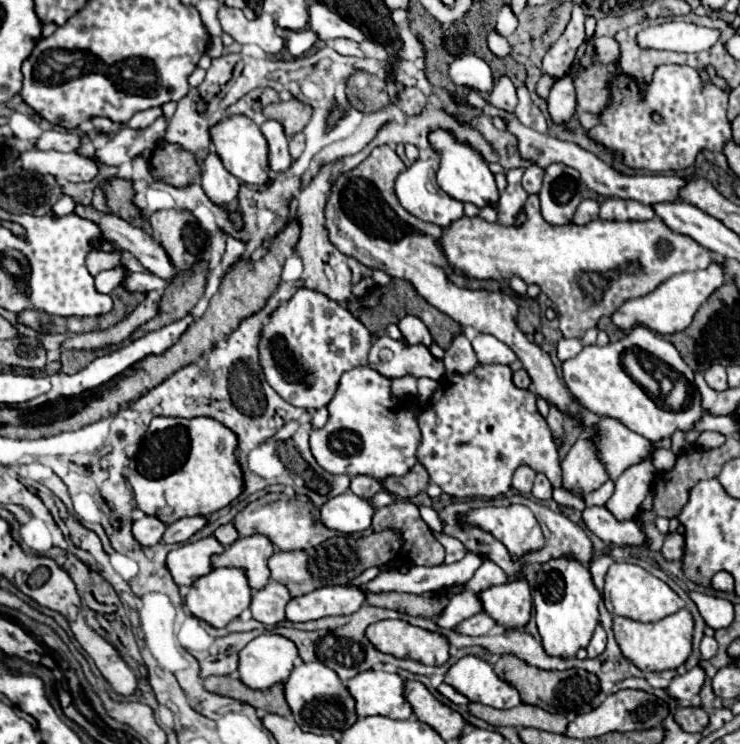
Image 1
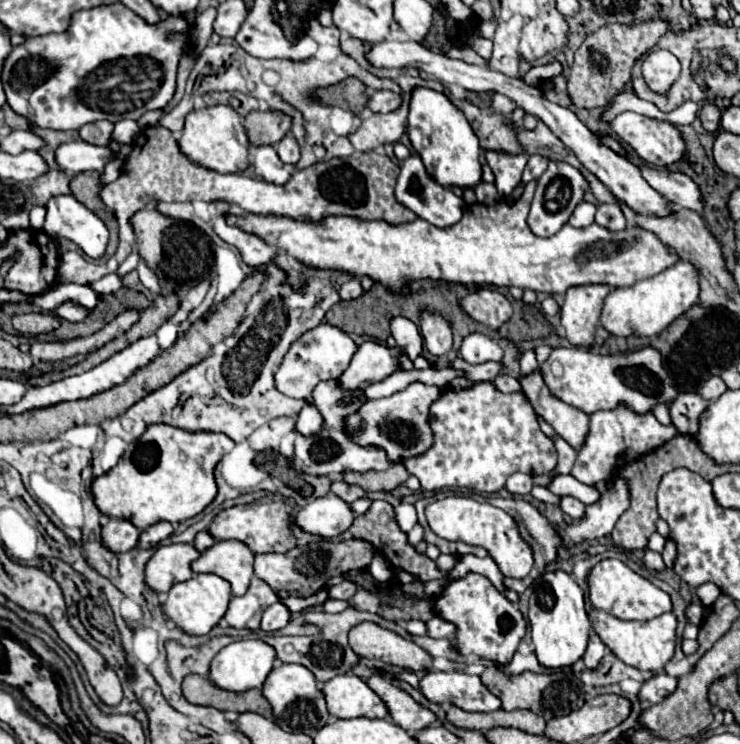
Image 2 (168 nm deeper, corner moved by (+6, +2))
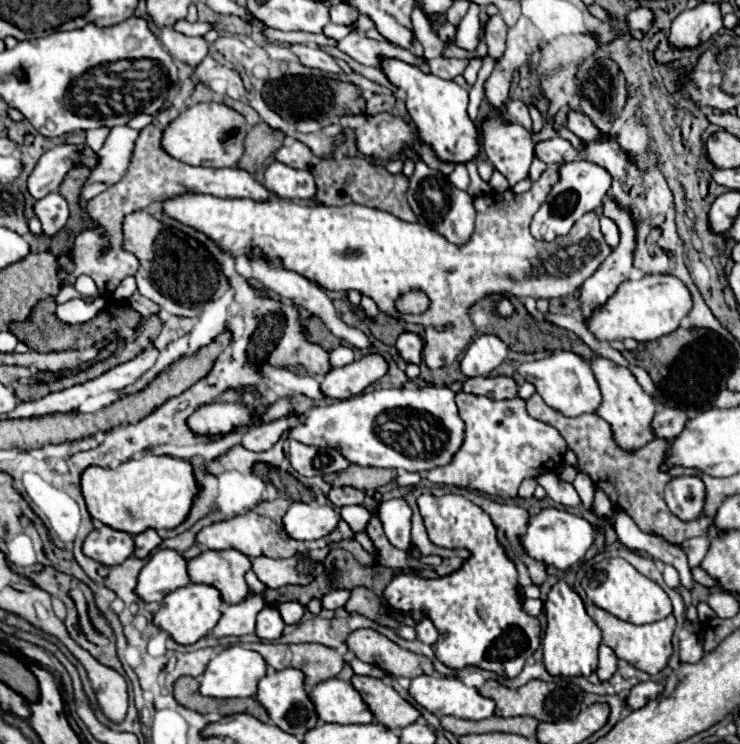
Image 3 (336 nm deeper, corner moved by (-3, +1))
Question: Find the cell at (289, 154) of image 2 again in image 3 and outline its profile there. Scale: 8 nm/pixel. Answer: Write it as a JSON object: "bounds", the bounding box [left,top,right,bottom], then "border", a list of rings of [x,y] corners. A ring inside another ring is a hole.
{"bounds":[276,141,314,169],"border":[[[288,141],[286,145],[282,145],[276,153],[276,159],[294,169],[310,169],[314,163],[312,151],[300,141]]]}

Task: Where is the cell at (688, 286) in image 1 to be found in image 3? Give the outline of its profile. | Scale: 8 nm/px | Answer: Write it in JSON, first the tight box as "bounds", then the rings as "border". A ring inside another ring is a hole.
{"bounds":[588,268,692,343],"border":[[[633,268],[630,279],[624,281],[618,291],[608,299],[608,303],[588,319],[588,329],[600,341],[624,341],[632,337],[640,343],[656,341],[662,335],[676,331],[682,319],[688,317],[692,309],[692,295],[688,287],[676,275],[648,275]]]}

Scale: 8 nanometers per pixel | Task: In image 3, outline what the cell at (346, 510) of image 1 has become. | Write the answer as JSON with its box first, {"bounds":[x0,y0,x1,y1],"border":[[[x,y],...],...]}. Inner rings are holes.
{"bounds":[284,501,342,541],"border":[[[296,501],[284,515],[284,529],[298,541],[312,541],[330,535],[340,521],[342,515],[334,505]]]}

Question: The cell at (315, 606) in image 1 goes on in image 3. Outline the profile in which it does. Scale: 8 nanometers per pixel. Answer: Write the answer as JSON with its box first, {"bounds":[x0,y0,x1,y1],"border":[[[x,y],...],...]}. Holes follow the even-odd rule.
{"bounds":[256,607,286,641],"border":[[[266,607],[258,613],[258,619],[256,619],[256,635],[260,639],[266,639],[266,641],[272,641],[272,639],[278,639],[284,631],[286,623],[282,619],[282,615],[278,613],[276,607]]]}

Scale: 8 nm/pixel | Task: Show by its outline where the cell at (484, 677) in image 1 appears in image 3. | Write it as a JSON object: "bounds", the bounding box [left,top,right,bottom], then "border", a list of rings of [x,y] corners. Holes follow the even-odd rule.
{"bounds":[408,675,496,719],"border":[[[420,675],[416,679],[412,679],[412,685],[408,689],[408,693],[416,699],[418,705],[422,705],[424,709],[428,709],[430,713],[444,717],[444,715],[454,715],[460,719],[486,719],[494,715],[496,703],[484,695],[478,693],[478,689],[464,685],[460,679],[456,677],[438,677],[438,675]]]}

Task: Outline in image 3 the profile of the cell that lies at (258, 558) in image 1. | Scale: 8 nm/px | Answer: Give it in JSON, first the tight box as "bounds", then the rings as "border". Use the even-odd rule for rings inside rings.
{"bounds":[188,549,250,603],"border":[[[204,549],[198,557],[188,561],[188,575],[192,583],[208,583],[220,589],[226,603],[240,603],[248,595],[250,589],[244,575],[250,569],[250,559],[236,549]]]}

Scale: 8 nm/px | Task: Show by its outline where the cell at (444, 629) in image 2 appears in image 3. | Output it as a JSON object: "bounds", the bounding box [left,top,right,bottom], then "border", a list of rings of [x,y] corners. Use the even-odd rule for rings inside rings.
{"bounds":[416,617,438,645],"border":[[[426,617],[426,619],[422,619],[418,625],[416,625],[416,631],[418,631],[418,639],[420,641],[424,641],[424,643],[428,643],[428,645],[434,645],[436,643],[436,639],[438,639],[438,631],[436,631],[436,627],[434,627],[434,623]]]}

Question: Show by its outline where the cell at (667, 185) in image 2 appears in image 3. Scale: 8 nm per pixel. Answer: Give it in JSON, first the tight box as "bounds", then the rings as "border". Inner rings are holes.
{"bounds":[568,113,606,141],"border":[[[570,113],[568,129],[574,135],[578,135],[582,141],[604,141],[606,139],[606,135],[584,113]]]}

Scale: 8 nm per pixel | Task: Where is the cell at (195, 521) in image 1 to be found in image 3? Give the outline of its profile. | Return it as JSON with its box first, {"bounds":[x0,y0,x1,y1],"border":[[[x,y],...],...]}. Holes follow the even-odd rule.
{"bounds":[134,529,162,559],"border":[[[148,529],[134,537],[134,545],[136,545],[134,555],[140,559],[146,559],[156,547],[160,547],[160,543],[162,543],[162,537],[154,529]]]}

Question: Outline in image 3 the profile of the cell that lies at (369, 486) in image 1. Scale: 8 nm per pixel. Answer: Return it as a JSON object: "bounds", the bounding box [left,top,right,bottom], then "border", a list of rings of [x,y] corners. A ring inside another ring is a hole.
{"bounds":[328,487,364,507],"border":[[[332,487],[332,491],[328,493],[328,499],[330,499],[336,507],[362,505],[364,493],[362,493],[360,489],[354,489],[354,487]]]}

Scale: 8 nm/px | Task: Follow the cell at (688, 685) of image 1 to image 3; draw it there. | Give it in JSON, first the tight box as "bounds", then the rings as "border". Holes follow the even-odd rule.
{"bounds":[626,681,664,709],"border":[[[646,681],[646,683],[638,683],[636,687],[632,687],[630,695],[626,697],[626,705],[632,709],[640,709],[644,707],[648,701],[656,699],[656,695],[660,695],[660,691],[664,691],[664,687],[656,681]]]}

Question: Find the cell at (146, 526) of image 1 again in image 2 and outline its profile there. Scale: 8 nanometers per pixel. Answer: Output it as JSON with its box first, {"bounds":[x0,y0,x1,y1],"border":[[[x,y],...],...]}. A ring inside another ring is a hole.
{"bounds":[101,516,139,554],"border":[[[101,516],[101,544],[107,550],[115,554],[127,552],[137,546],[137,540],[139,540],[139,530],[131,522]]]}

